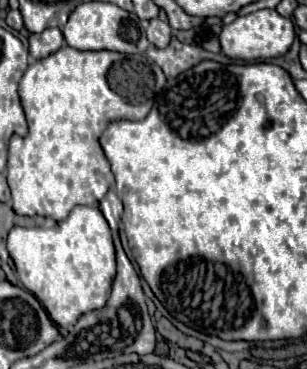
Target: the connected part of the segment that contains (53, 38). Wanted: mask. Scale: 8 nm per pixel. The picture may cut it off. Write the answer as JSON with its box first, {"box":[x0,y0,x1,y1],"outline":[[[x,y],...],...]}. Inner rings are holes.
{"box":[30,28,64,58],"outline":[[[46,28],[44,32],[30,36],[30,54],[34,58],[46,58],[62,46],[64,46],[64,36],[60,28]]]}

